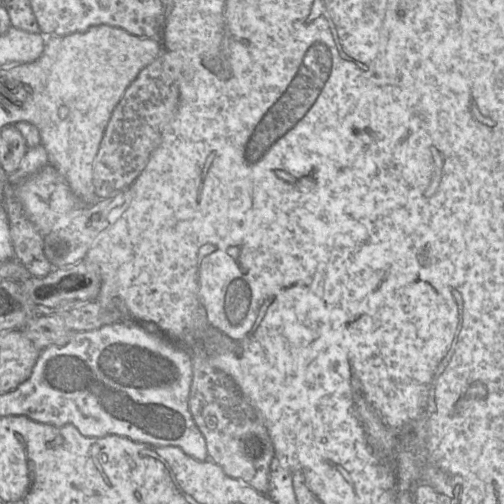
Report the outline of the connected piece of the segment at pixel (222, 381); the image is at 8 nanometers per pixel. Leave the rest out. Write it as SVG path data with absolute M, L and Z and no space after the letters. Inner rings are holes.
M195 354L192 363L190 412L206 440L208 460L219 465L227 476L266 495L275 450L260 414L236 383L211 365L202 354Z

